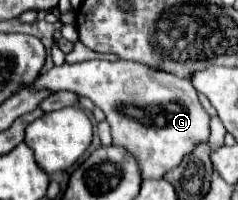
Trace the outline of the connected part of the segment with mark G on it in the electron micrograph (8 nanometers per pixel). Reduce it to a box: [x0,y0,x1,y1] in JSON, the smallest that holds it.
[32,61,210,179]

